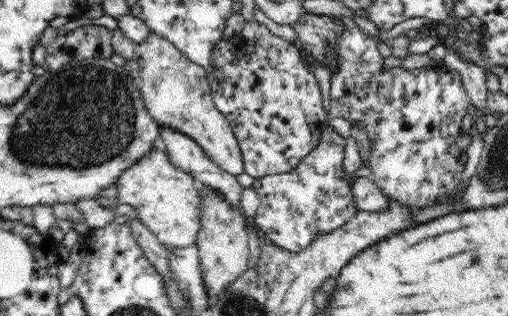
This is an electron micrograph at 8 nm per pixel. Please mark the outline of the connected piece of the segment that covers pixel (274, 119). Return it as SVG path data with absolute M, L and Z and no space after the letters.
M252 19L246 22L243 31L231 38L216 41L210 63L212 74L206 80L213 103L229 122L237 138L243 172L248 176L255 179L291 173L321 143L322 130L331 117L323 108L319 83L295 44L273 34L265 24Z

